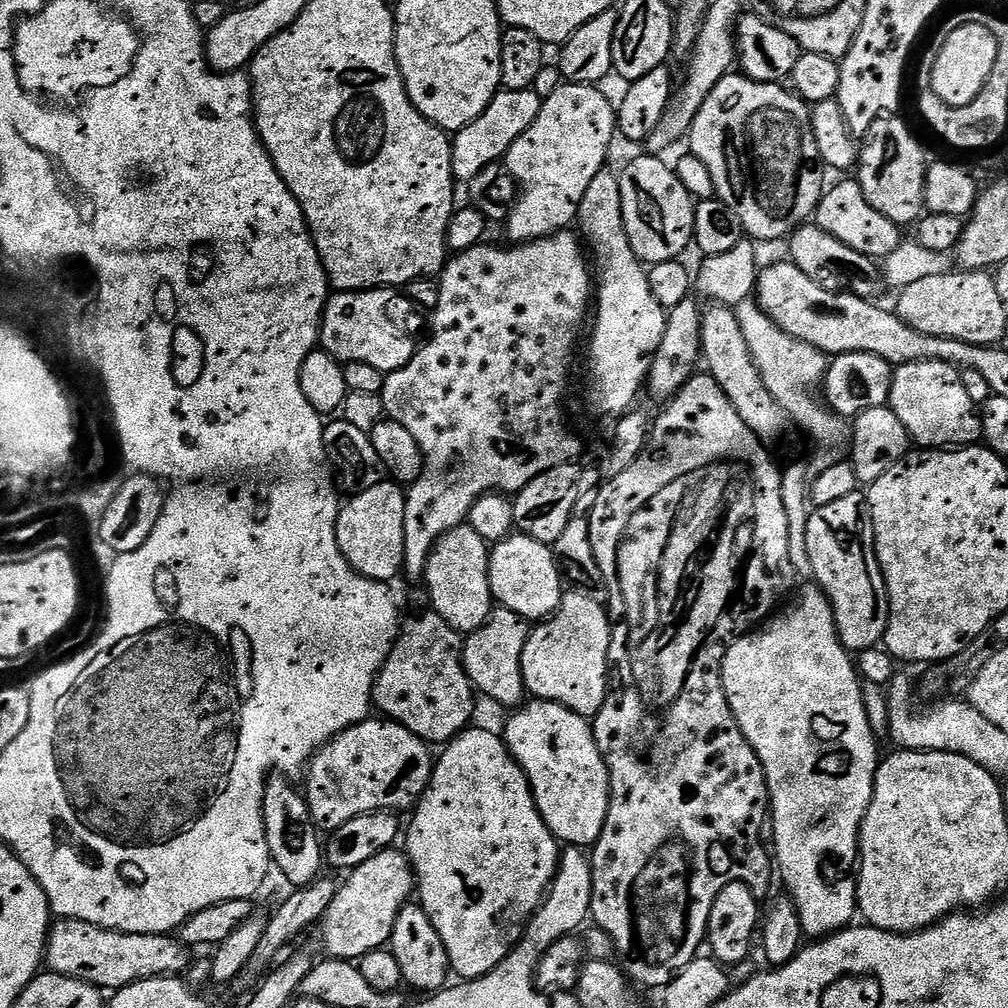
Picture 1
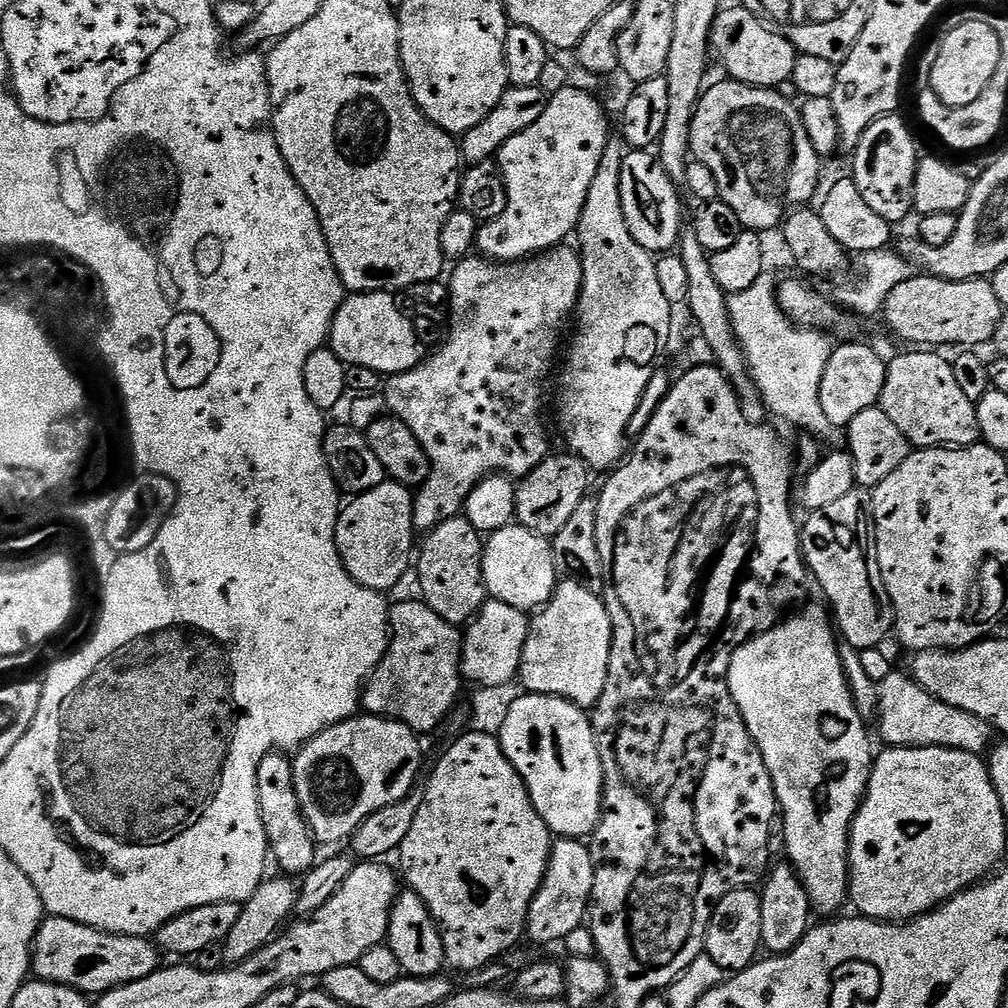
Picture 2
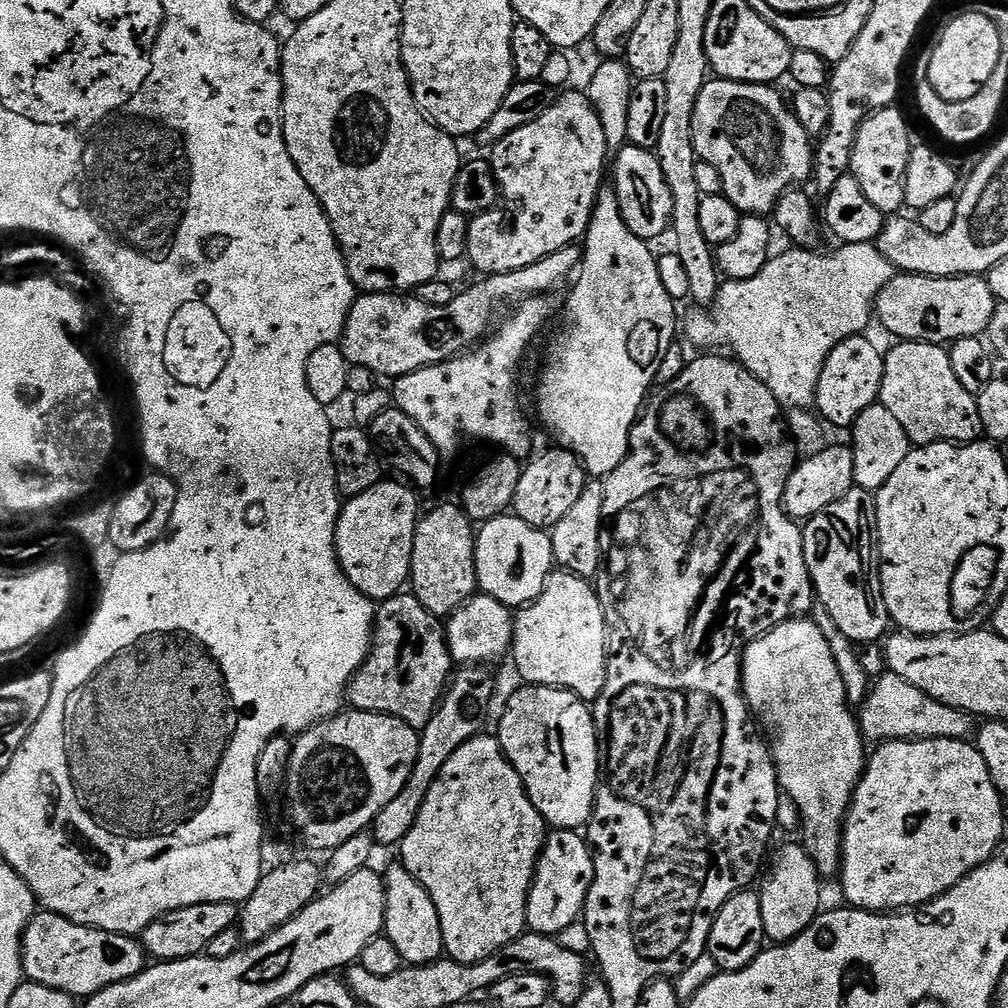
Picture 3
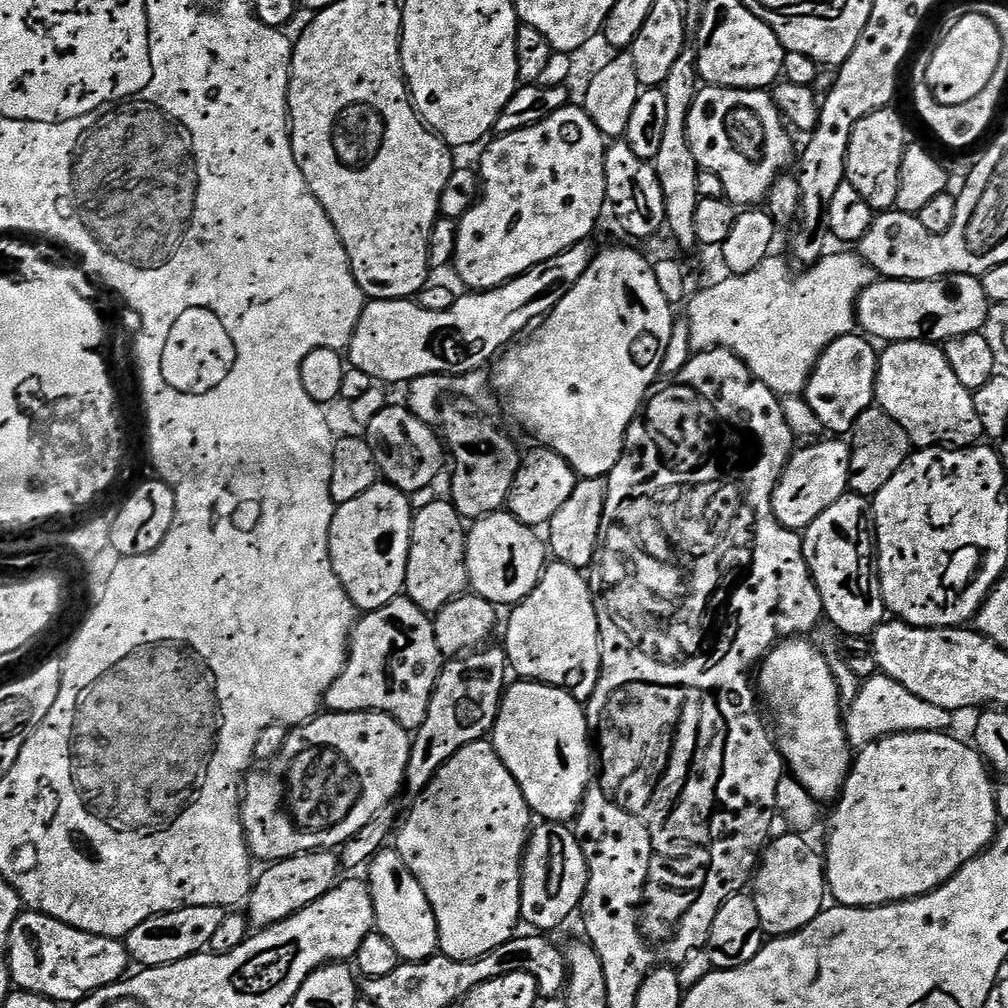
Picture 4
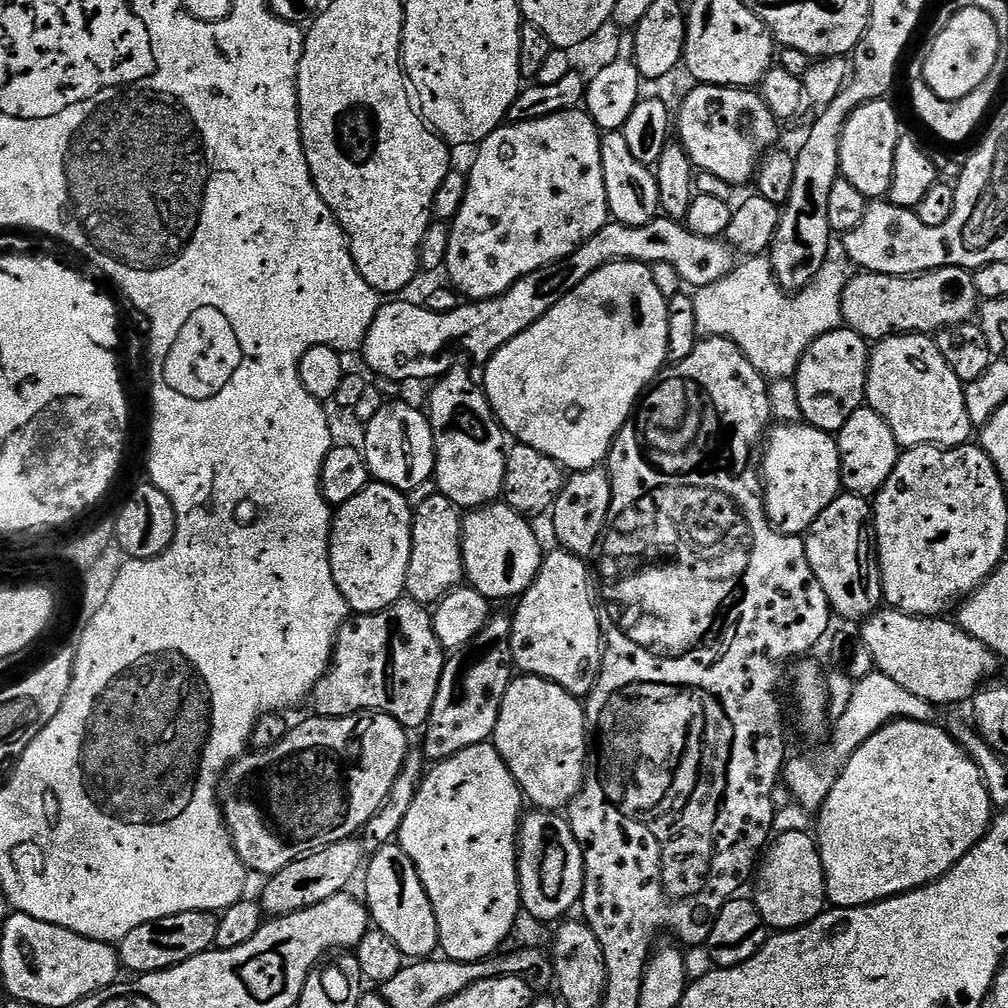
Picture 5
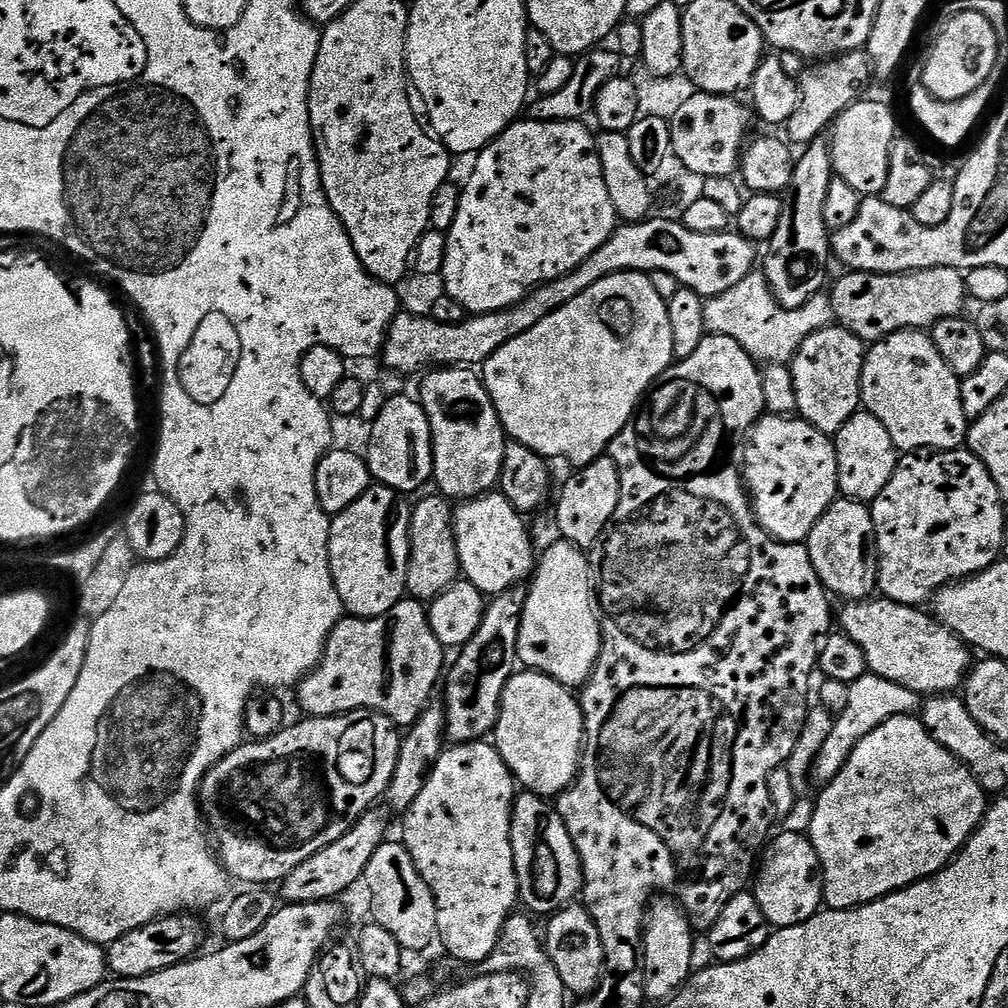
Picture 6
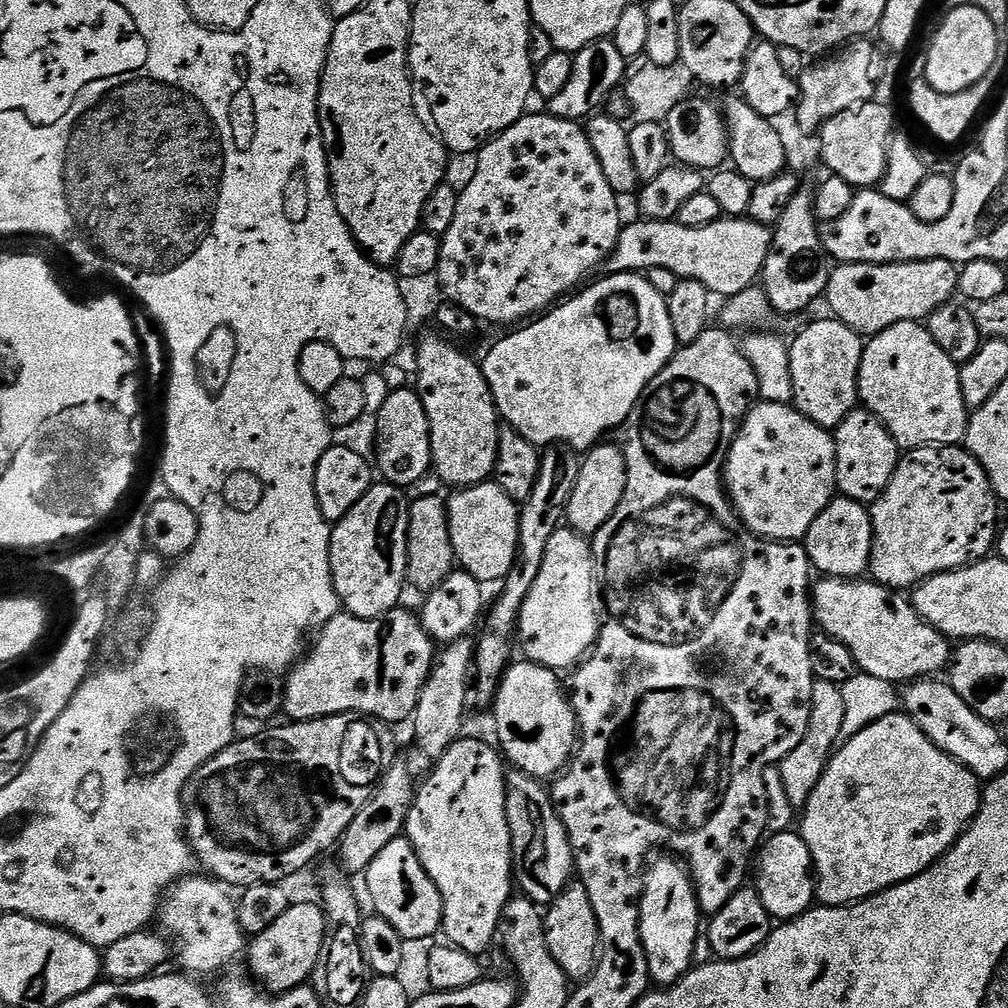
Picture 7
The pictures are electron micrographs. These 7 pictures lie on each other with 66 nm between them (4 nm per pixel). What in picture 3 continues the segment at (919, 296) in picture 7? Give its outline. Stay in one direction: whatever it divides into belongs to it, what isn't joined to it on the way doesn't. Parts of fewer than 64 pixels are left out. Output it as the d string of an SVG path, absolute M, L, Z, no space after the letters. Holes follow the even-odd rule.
M896 274L893 275L892 281L878 294L874 316L878 324L880 320L881 326L884 327L890 335L896 336L892 338L895 338L897 341L920 340L923 344L948 346L951 345L953 340L961 340L962 338L970 338L971 336L983 337L990 326L990 318L994 318L994 310L996 309L997 303L998 301L994 298L987 279L980 274L974 276L913 276L911 274Z

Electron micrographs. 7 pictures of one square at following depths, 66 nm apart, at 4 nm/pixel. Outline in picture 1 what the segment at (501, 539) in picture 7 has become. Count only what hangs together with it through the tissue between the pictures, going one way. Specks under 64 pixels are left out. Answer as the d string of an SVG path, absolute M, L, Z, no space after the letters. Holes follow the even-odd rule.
M513 534L495 545L490 552L488 577L495 603L529 622L543 621L560 608L560 566L553 549L534 538Z

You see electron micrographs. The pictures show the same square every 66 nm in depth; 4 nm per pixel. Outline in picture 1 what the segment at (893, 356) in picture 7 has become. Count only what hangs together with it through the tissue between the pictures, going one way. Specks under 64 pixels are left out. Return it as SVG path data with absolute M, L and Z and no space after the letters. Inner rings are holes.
M915 360L909 364L901 364L893 371L892 389L888 395L888 404L894 414L898 414L898 422L906 426L909 437L920 443L924 450L948 450L953 446L972 446L981 439L980 413L977 405L970 402L966 389L962 386L961 369L941 360Z

